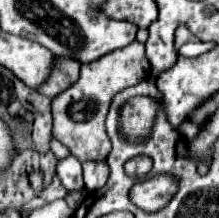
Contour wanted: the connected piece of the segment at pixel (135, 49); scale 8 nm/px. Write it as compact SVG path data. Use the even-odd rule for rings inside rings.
M137 40L121 50L113 50L95 62L83 64L75 86L63 90L53 98L53 136L69 148L81 162L85 160L107 160L111 152L111 140L105 130L105 118L111 106L111 98L129 86L139 84L151 72L151 64L145 58L145 46Z

